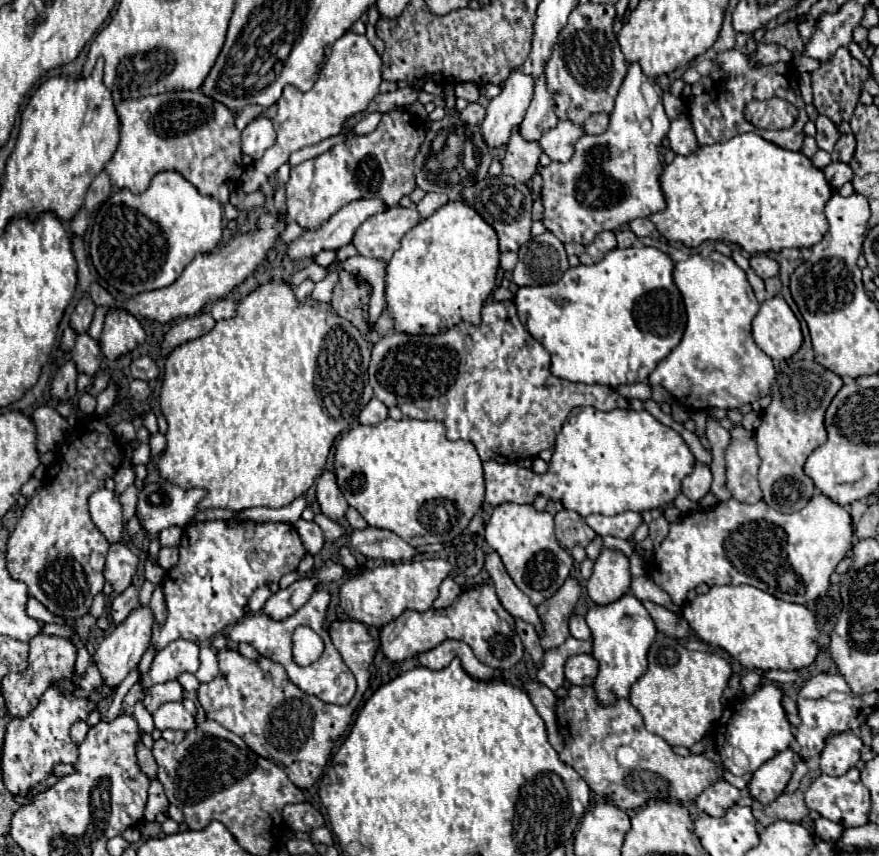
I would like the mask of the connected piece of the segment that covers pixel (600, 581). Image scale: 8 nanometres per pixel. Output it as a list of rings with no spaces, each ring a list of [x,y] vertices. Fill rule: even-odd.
[[[603,549],[595,561],[593,575],[587,581],[587,595],[595,605],[609,605],[629,591],[631,573],[623,553]]]

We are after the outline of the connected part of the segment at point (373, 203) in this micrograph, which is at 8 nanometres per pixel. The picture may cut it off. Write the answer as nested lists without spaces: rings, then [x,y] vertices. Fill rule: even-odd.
[[[361,199],[345,205],[337,211],[323,227],[317,231],[305,231],[299,239],[291,241],[287,247],[287,255],[291,261],[315,257],[325,249],[339,249],[351,243],[353,231],[371,215],[381,213],[385,207],[377,203],[377,199]]]

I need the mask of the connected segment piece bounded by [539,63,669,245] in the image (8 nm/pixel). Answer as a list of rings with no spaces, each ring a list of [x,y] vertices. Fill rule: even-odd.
[[[637,63],[629,65],[629,73],[621,85],[621,91],[615,99],[615,109],[611,111],[611,123],[605,133],[601,135],[583,135],[575,143],[575,153],[569,163],[551,163],[547,167],[541,167],[543,177],[543,225],[547,231],[551,231],[561,243],[581,243],[589,245],[593,237],[605,229],[613,231],[637,217],[649,217],[655,211],[665,209],[665,197],[659,187],[659,175],[661,175],[661,161],[659,161],[659,145],[663,137],[669,131],[669,119],[663,111],[661,103],[663,91],[647,77],[643,75],[641,67]],[[649,83],[655,89],[657,99],[647,101],[643,95],[643,85]]]

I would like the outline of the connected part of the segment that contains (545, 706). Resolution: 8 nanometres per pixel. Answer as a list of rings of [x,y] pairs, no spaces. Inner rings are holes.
[[[521,679],[521,687],[529,695],[529,699],[535,705],[537,713],[541,715],[541,719],[545,721],[549,743],[553,745],[553,749],[557,753],[561,753],[563,739],[557,733],[557,721],[555,721],[555,701],[557,701],[557,697],[553,695],[553,691],[549,687],[545,687],[545,685],[541,685],[533,679]]]

